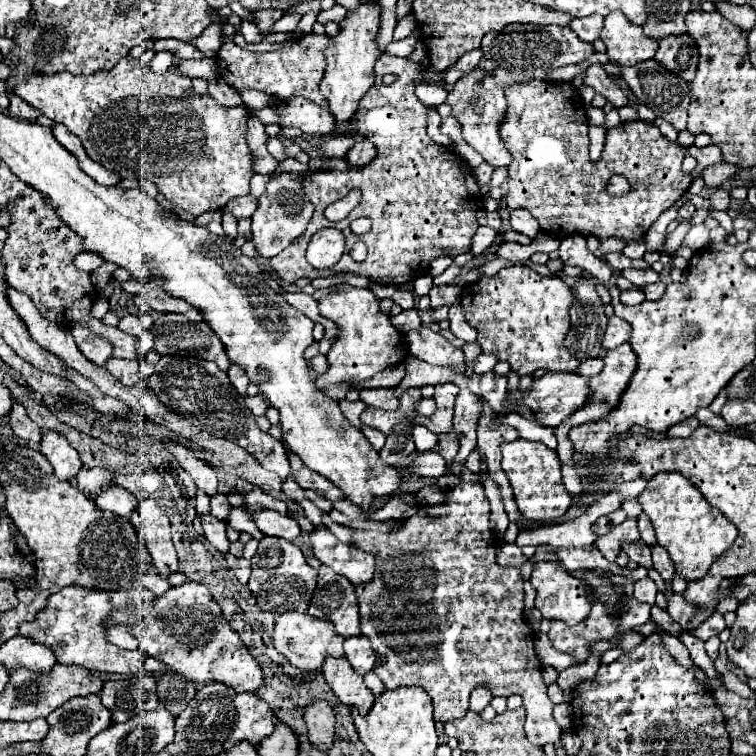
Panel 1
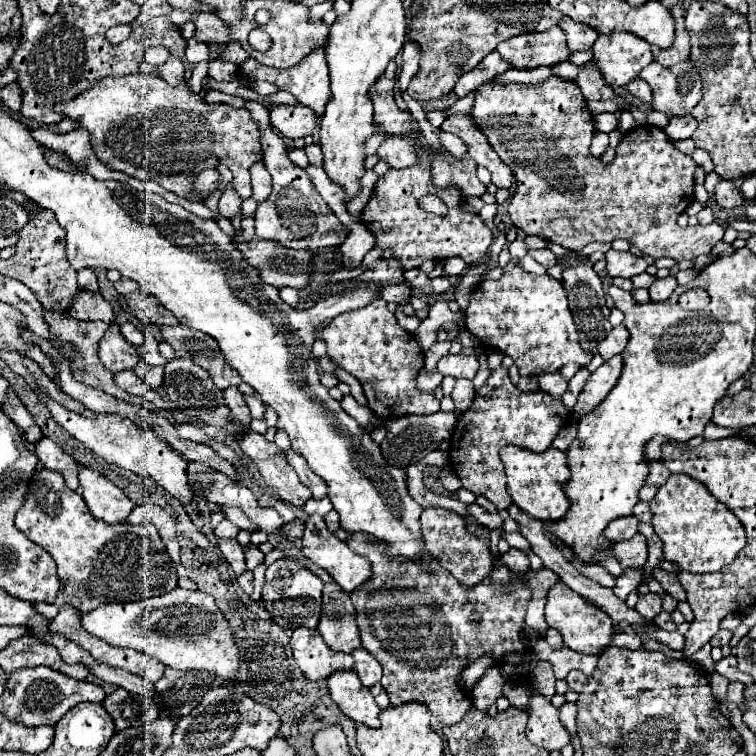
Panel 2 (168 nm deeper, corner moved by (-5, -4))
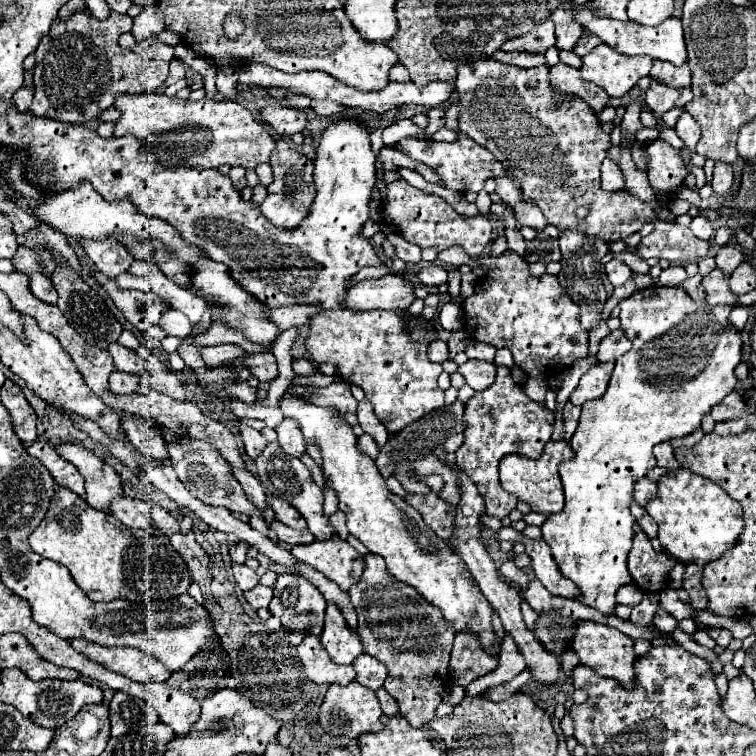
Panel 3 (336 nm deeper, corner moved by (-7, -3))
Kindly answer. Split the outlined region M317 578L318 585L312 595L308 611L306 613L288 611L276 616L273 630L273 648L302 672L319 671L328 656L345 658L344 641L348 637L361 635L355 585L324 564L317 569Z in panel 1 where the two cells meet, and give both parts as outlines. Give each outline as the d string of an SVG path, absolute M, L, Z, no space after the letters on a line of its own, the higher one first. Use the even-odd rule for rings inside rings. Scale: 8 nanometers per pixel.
M324 564L317 569L317 578L308 615L333 624L337 635L344 640L361 635L355 585Z
M288 611L276 616L276 624L273 634L273 648L288 659L293 667L302 672L319 671L326 657L345 658L343 648L344 638L340 638L334 629L334 625L328 621L311 617L308 612Z

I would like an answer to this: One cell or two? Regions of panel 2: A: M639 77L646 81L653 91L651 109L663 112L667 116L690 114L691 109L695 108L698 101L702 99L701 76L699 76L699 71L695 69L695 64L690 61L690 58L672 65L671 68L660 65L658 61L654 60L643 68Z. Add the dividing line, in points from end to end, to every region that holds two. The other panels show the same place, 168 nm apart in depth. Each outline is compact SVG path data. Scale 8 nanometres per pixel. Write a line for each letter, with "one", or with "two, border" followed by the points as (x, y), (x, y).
A: one

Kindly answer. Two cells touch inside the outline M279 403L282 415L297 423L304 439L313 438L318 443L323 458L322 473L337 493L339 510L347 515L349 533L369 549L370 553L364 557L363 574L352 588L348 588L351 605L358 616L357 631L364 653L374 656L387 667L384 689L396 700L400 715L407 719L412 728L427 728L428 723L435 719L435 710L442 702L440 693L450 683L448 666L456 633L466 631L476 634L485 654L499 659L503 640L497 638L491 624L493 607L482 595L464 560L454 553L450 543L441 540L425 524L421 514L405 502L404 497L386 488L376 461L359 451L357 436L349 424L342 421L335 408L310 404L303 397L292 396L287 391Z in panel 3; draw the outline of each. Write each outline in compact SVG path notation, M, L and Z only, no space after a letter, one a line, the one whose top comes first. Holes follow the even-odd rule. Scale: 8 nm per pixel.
M285 391L281 405L282 415L294 420L304 439L314 439L323 458L322 473L337 493L339 510L347 515L346 525L350 535L369 549L370 554L382 556L388 574L395 580L412 586L424 600L441 611L445 620L453 624L454 632L472 632L485 654L499 659L503 640L495 634L491 616L493 607L480 592L473 575L464 560L454 553L425 522L404 497L395 495L386 488L385 479L377 470L376 461L357 448L357 436L346 422L342 421L335 408L310 404L303 397L292 396Z
M369 553L364 561L365 570L359 581L348 588L358 616L357 631L364 653L387 667L384 689L396 700L400 715L412 728L427 728L442 702L440 693L450 683L448 666L456 635L453 624L424 600L417 589L393 579L382 556Z

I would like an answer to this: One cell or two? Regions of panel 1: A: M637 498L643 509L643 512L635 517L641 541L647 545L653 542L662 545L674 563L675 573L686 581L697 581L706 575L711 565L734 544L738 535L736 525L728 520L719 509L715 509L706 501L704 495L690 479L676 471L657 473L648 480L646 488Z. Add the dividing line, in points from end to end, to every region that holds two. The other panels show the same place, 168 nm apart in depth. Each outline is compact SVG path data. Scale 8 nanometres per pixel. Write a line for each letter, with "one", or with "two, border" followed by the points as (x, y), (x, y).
A: two, border (643, 511), (650, 520), (657, 541)

